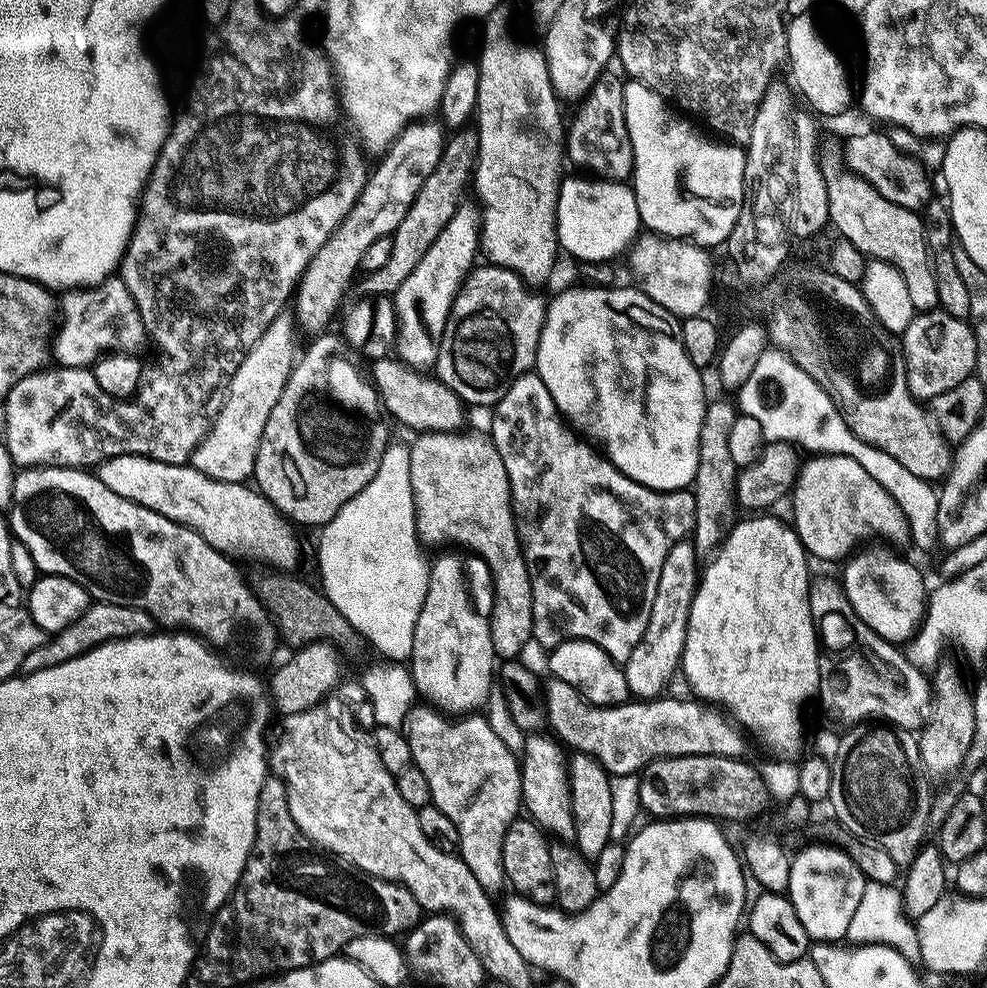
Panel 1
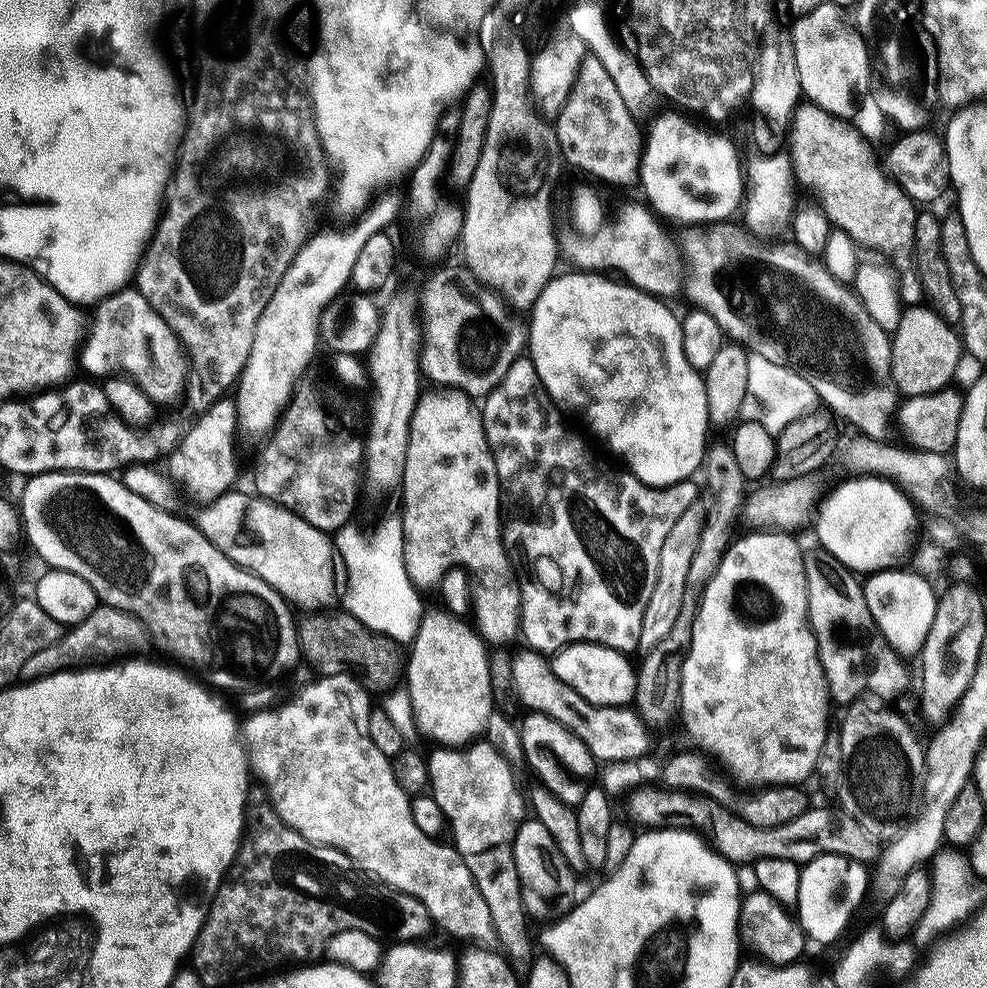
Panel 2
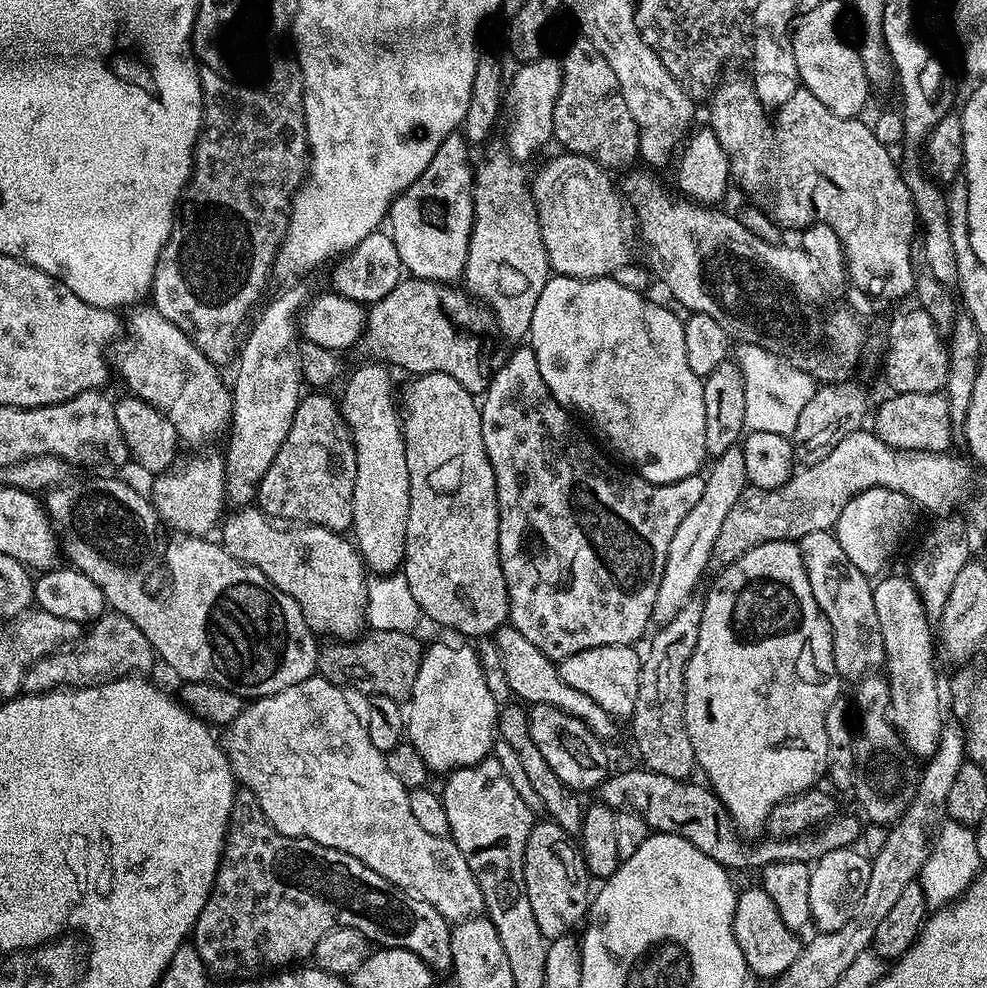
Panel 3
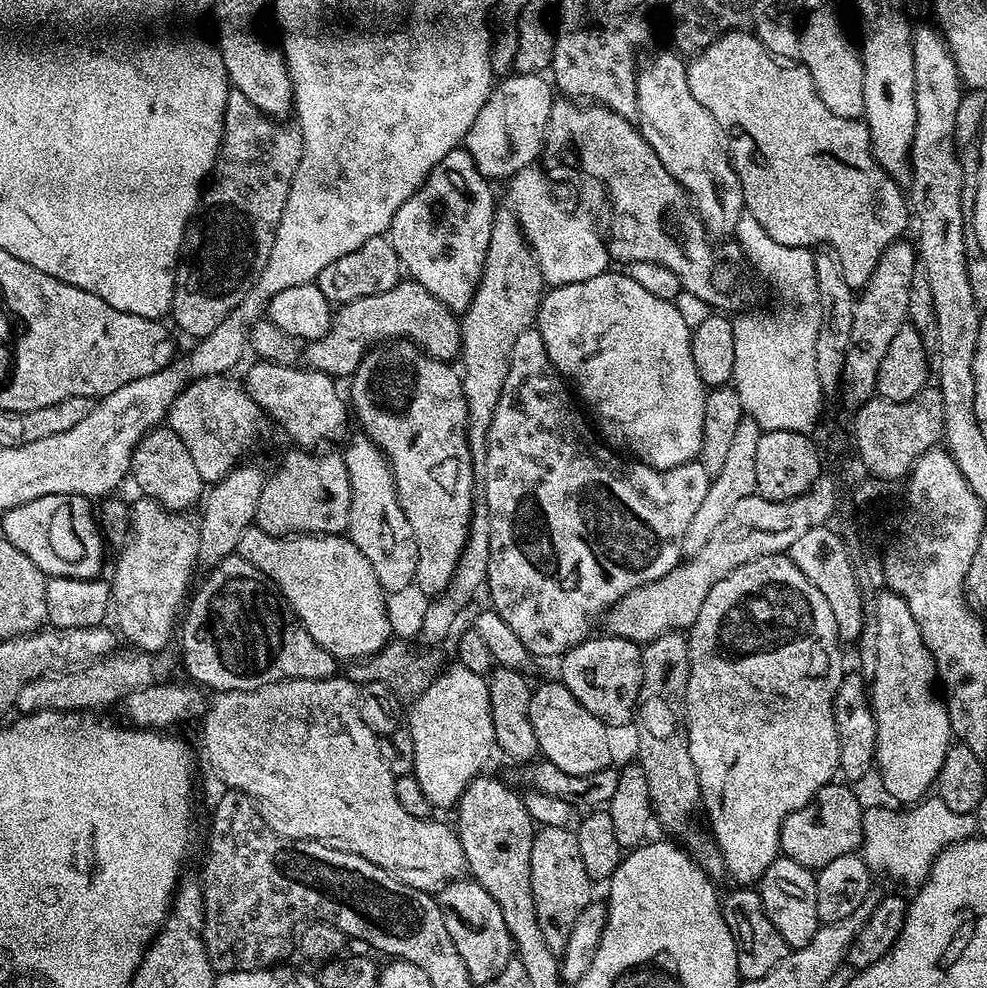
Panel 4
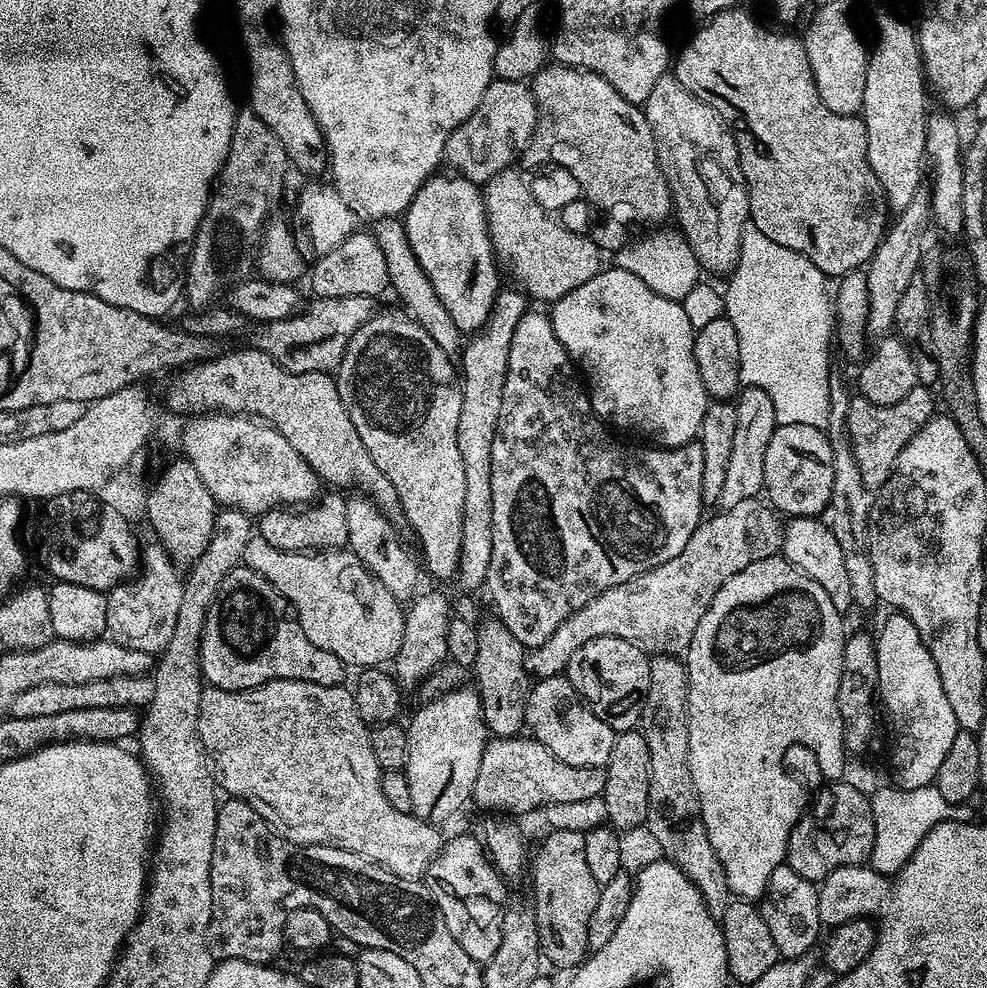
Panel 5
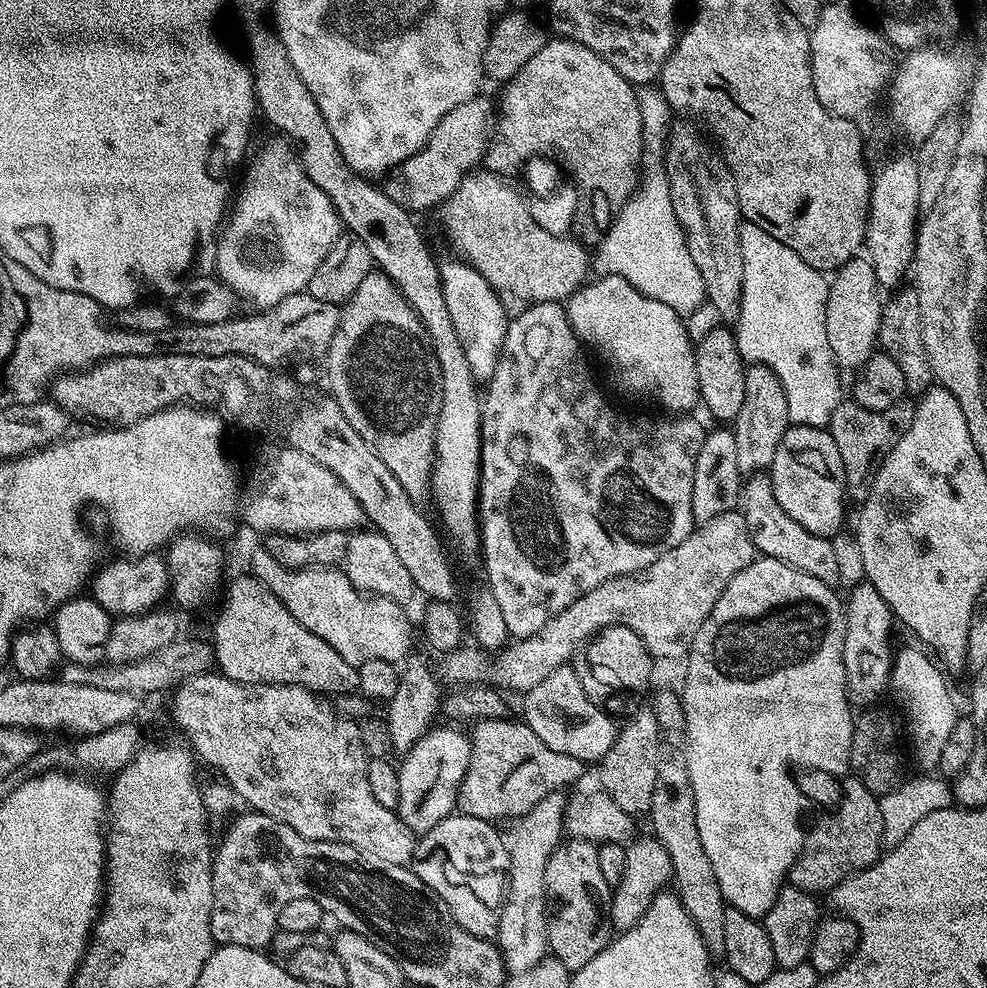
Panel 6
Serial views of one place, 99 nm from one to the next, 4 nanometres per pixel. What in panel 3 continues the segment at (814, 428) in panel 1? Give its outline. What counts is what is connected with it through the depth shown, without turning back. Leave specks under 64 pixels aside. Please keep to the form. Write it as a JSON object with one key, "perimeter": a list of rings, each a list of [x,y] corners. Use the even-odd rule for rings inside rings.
{"perimeter":[[[737,343],[734,348],[734,359],[736,365],[742,370],[742,378],[746,386],[746,422],[745,429],[748,432],[770,431],[773,434],[791,437],[798,422],[798,414],[802,414],[802,406],[810,402],[814,391],[814,381],[811,376],[807,376],[802,370],[787,364],[780,356],[766,350],[760,344]]]}

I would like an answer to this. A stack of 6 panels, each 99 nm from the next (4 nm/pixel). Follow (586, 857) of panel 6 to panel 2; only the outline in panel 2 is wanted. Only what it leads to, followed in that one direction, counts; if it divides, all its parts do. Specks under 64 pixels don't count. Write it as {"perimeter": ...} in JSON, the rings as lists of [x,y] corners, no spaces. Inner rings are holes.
{"perimeter":[[[535,818],[525,819],[516,831],[514,838],[514,862],[520,879],[520,893],[524,899],[524,911],[533,920],[551,922],[571,912],[574,907],[572,891],[576,888],[574,873],[565,859],[562,858],[558,846],[554,842],[554,834],[542,826]]]}

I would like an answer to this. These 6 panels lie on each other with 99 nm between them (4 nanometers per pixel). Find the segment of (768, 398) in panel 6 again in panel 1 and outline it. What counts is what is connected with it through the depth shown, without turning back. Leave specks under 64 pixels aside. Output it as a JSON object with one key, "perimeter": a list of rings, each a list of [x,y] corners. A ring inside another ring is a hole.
{"perimeter":[[[682,539],[676,543],[666,554],[666,562],[662,562],[662,574],[658,578],[658,590],[654,590],[654,606],[650,610],[650,622],[646,626],[646,634],[634,646],[630,658],[624,663],[623,670],[626,674],[628,691],[633,697],[640,700],[654,700],[661,695],[660,692],[672,680],[672,675],[677,675],[684,658],[684,647],[686,646],[686,630],[690,618],[690,606],[694,602],[696,585],[700,583],[701,569],[696,569],[698,555],[692,542]]]}

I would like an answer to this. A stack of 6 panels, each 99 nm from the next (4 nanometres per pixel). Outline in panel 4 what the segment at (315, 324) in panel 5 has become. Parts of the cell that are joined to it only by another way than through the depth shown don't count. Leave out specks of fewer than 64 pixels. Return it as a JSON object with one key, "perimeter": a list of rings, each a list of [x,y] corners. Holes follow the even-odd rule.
{"perimeter":[[[411,278],[401,279],[386,294],[374,294],[370,298],[358,298],[349,304],[341,304],[335,309],[332,325],[322,334],[322,338],[307,345],[307,363],[313,369],[333,378],[351,377],[364,353],[377,343],[393,338],[407,338],[424,349],[429,356],[452,362],[460,355],[460,320],[430,290]]]}

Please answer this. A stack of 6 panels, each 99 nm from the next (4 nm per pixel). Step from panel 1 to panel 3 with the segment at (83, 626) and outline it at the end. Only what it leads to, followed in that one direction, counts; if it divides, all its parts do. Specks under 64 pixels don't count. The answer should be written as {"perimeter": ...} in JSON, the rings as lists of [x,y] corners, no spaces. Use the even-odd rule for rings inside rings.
{"perimeter":[[[105,614],[59,658],[55,655],[38,658],[38,662],[34,662],[30,670],[26,670],[20,686],[30,696],[52,692],[58,686],[89,688],[95,684],[121,680],[123,676],[148,674],[152,663],[157,663],[157,660],[156,652],[150,646],[146,634],[142,634],[142,630],[138,630],[138,626],[130,622],[130,618],[119,614]]]}

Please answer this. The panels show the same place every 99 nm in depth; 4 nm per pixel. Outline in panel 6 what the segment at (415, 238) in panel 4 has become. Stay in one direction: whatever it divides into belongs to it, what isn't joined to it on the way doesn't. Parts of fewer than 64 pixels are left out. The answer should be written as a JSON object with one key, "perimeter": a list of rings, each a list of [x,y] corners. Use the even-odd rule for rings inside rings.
{"perimeter":[[[459,258],[451,259],[440,264],[442,294],[446,294],[450,319],[454,322],[454,330],[458,330],[458,338],[462,338],[462,350],[466,354],[466,362],[470,362],[474,378],[477,382],[487,382],[492,379],[498,366],[510,312],[504,309],[505,301],[501,293],[492,288],[490,282],[486,282],[486,278],[478,274],[478,270],[474,270]]]}

